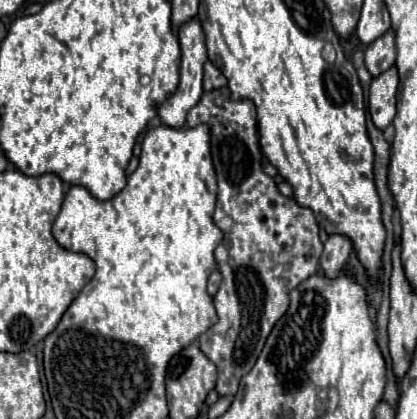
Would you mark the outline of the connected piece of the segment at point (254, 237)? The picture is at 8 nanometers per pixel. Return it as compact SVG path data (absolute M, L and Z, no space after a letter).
M228 87L204 93L198 105L190 109L186 117L186 125L210 127L212 161L218 179L218 201L214 211L214 223L224 233L224 239L214 253L218 269L222 273L220 289L214 295L214 307L220 319L216 325L212 325L206 333L200 335L198 345L200 351L218 369L218 381L216 381L218 395L236 395L242 375L250 373L272 327L288 311L290 291L298 287L302 281L306 281L308 277L312 277L314 273L318 273L318 261L322 255L322 243L318 237L320 229L314 221L312 211L300 207L294 199L280 195L274 179L262 171L262 155L260 155L258 133L256 133L256 109L250 101L234 101Z

